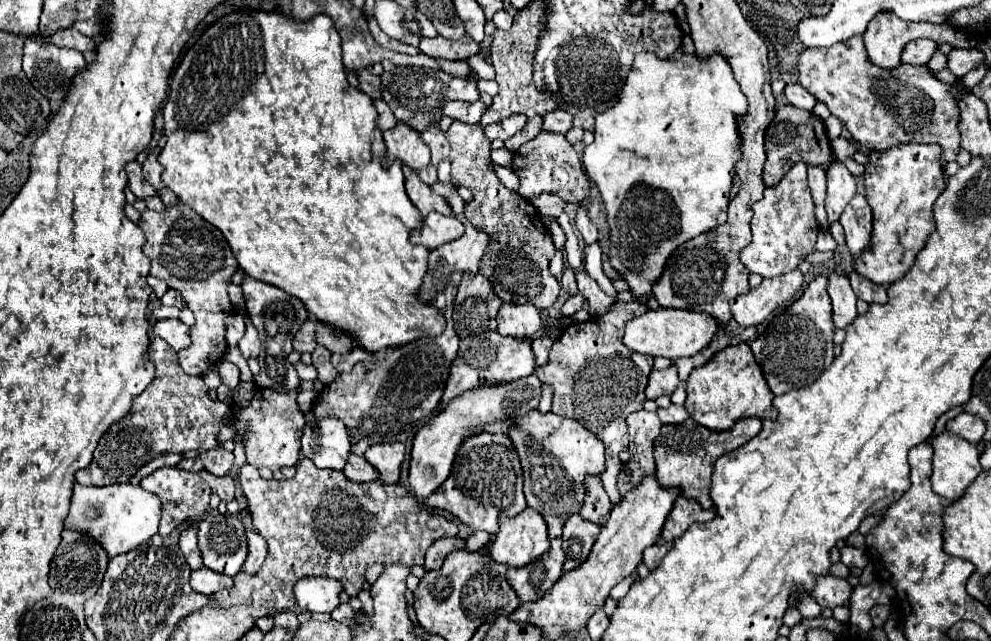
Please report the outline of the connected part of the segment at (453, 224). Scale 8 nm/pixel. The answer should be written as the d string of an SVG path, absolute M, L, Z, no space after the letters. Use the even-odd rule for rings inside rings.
M429 213L423 221L423 227L411 235L411 241L433 249L461 235L463 235L463 223L459 219L455 219L453 215L445 217L441 213Z

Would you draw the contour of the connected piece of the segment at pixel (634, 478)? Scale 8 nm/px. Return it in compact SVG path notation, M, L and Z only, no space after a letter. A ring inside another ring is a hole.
M645 409L629 415L627 427L631 437L631 443L629 443L631 461L619 473L619 483L623 483L621 491L629 491L631 487L637 487L641 477L655 469L653 443L661 433L661 425L663 423L657 417L657 413L649 413Z

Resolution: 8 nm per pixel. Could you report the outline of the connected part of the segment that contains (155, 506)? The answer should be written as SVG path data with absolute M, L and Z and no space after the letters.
M75 483L71 511L65 519L65 527L79 531L89 531L97 539L109 557L131 551L141 543L147 543L159 529L161 519L161 501L157 495L145 491L143 487L127 485L107 485L107 487L85 487Z

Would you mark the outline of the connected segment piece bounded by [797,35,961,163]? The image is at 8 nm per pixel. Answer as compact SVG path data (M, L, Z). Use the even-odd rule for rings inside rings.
M855 35L847 41L841 41L831 47L813 47L805 49L799 57L799 83L821 103L827 105L831 115L839 117L847 129L851 131L853 139L871 149L871 151L887 151L891 147L903 143L935 143L941 147L941 161L949 163L955 161L959 153L959 109L957 99L951 93L947 83L941 83L935 73L927 65L909 65L903 63L893 71L881 71L873 67L865 59L865 45L863 37Z

